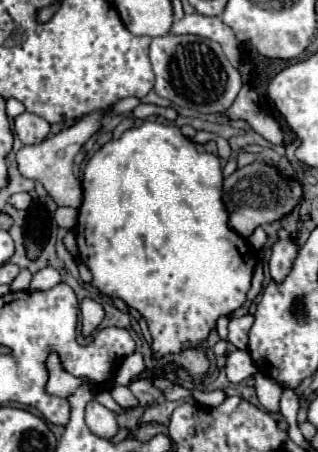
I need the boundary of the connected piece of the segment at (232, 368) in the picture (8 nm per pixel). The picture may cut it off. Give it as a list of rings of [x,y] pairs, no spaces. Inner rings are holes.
[[[234,351],[226,357],[226,375],[232,383],[242,383],[244,379],[252,377],[256,373],[256,365],[252,365],[252,357],[248,357],[248,351]]]

